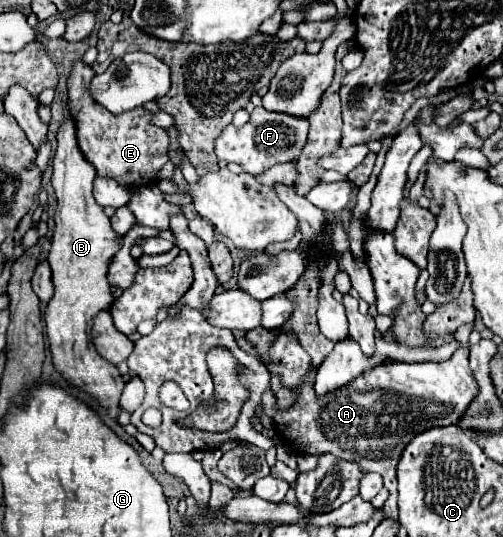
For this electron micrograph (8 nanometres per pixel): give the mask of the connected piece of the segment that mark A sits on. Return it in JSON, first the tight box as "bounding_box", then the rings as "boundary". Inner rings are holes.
{"bounding_box":[238,323,476,497],"boundary":[[[474,323],[462,325],[456,329],[456,341],[460,341],[464,347],[458,349],[448,361],[412,363],[412,365],[410,363],[384,363],[384,365],[378,365],[378,367],[358,375],[350,385],[328,391],[326,395],[316,395],[316,391],[314,391],[316,371],[312,369],[312,359],[300,347],[298,337],[294,333],[280,329],[272,341],[272,347],[268,349],[268,357],[262,357],[260,353],[256,353],[254,345],[244,335],[238,337],[238,345],[242,351],[256,357],[270,371],[270,375],[278,375],[282,387],[286,387],[298,395],[298,401],[292,407],[278,409],[276,407],[276,393],[270,389],[270,385],[262,393],[264,411],[268,417],[274,419],[274,429],[278,433],[278,439],[286,447],[290,447],[296,453],[306,453],[306,455],[316,455],[316,457],[330,453],[336,459],[354,461],[354,463],[358,463],[358,467],[364,473],[380,473],[384,479],[384,487],[390,491],[390,497],[398,497],[396,465],[402,457],[404,447],[412,441],[414,435],[418,435],[422,431],[456,423],[464,415],[468,401],[472,401],[472,397],[476,397],[476,381],[468,369],[468,347],[466,347],[468,335],[472,333],[472,329],[474,329]]]}

